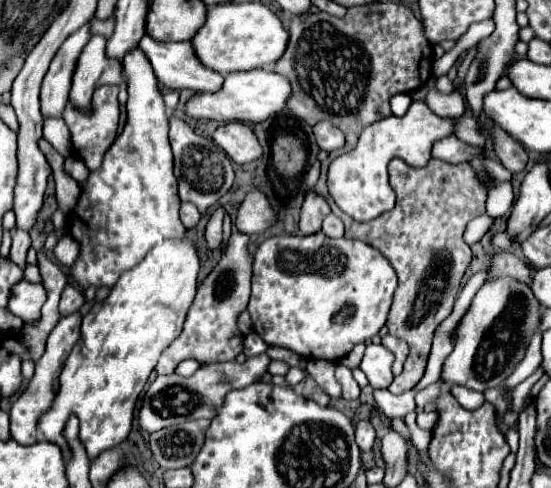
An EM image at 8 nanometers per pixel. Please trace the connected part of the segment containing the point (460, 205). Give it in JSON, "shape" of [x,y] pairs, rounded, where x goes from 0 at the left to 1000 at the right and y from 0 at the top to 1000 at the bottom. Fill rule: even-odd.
{"shape":[[[713,324],[706,332],[706,377],[721,398],[721,418],[713,430],[666,459],[659,492],[695,516],[724,570],[702,672],[710,689],[731,693],[742,705],[731,762],[717,770],[706,791],[710,807],[728,807],[764,779],[786,680],[822,639],[837,582],[833,574],[855,537],[855,508],[844,500],[840,475],[851,451],[880,439],[887,381],[855,336],[826,340],[793,324],[771,344],[750,344],[739,332]]]}

